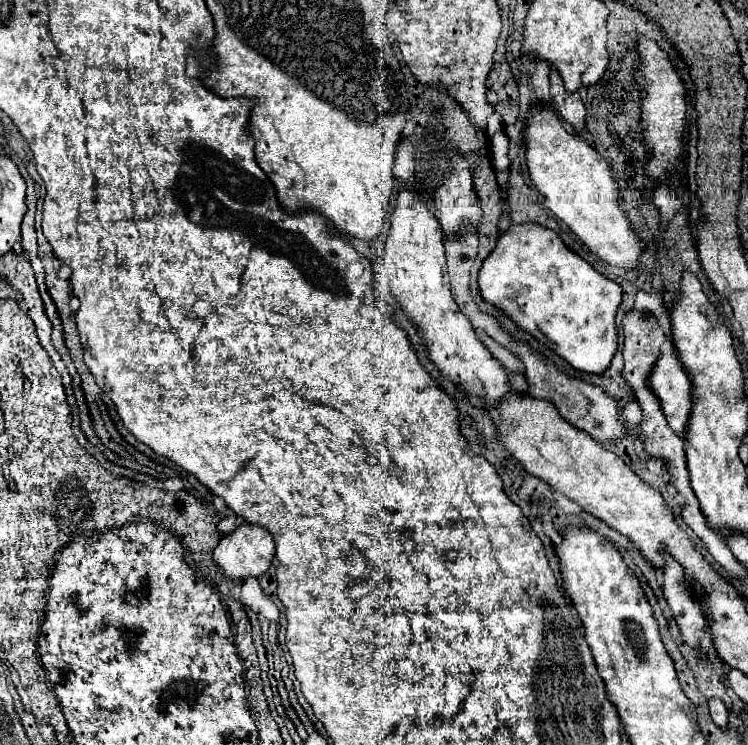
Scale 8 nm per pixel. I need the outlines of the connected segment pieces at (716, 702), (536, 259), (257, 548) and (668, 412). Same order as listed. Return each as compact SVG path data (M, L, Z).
M709 698L709 714L717 726L723 729L728 727L728 711L719 698Z
M515 224L499 236L495 250L479 270L479 294L499 308L537 342L555 344L553 352L571 368L601 374L617 352L615 314L621 304L621 286L595 272L581 256L569 250L557 232L539 224Z
M249 522L223 536L215 548L215 564L227 578L259 578L269 570L273 556L273 536L267 534L267 528Z
M661 354L651 368L647 386L657 396L673 432L683 436L691 410L691 382L679 360L671 354Z

